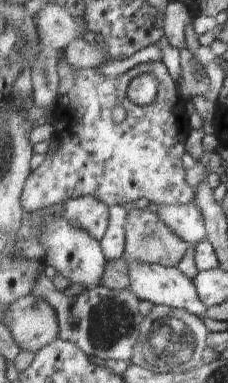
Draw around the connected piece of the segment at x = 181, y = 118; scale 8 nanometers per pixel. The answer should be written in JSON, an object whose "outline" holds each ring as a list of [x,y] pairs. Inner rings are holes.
{"outline":[[[66,54],[59,63],[59,76],[61,86],[58,90],[58,104],[53,116],[56,122],[55,135],[59,145],[55,150],[47,153],[46,160],[36,169],[28,180],[24,194],[23,204],[26,213],[32,214],[36,210],[48,209],[52,206],[70,202],[74,198],[94,196],[106,202],[108,206],[118,206],[134,203],[136,200],[146,198],[158,207],[172,204],[193,205],[197,201],[197,189],[188,184],[186,180],[186,142],[192,134],[190,126],[189,100],[181,92],[181,86],[170,74],[169,67],[164,62],[143,63],[132,68],[120,78],[106,78],[102,70],[91,67],[82,69],[68,62]],[[154,73],[160,80],[159,95],[148,106],[137,106],[128,98],[128,86],[137,76]],[[122,106],[127,110],[127,118],[118,123],[114,120],[112,112]]]}

